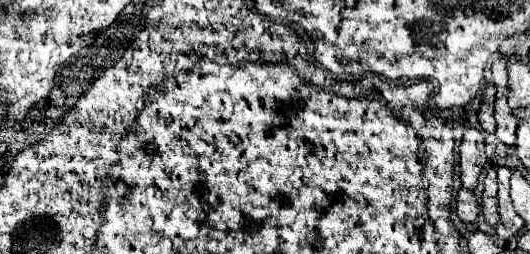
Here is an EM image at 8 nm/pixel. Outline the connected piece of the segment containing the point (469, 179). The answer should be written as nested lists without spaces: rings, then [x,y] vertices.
[[[468,129],[460,143],[460,181],[464,189],[474,191],[478,185],[478,175],[486,165],[484,141],[478,129]]]

